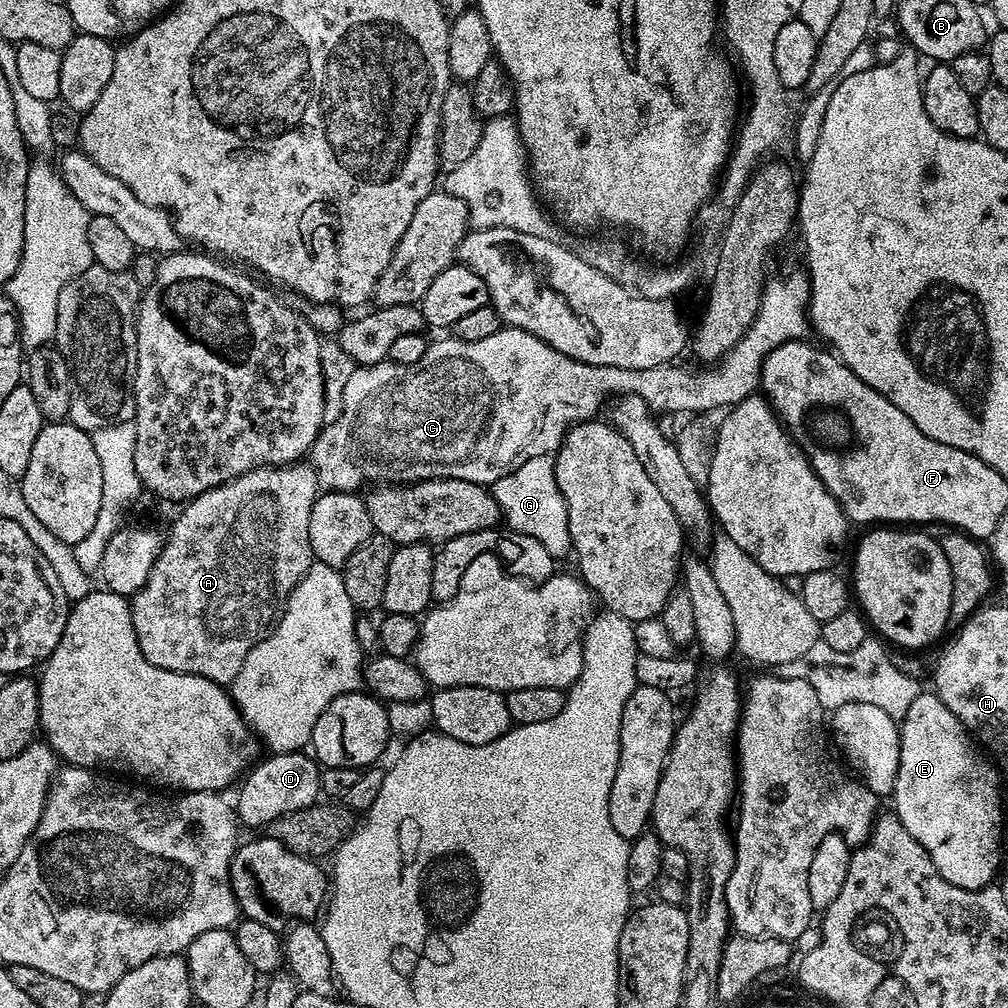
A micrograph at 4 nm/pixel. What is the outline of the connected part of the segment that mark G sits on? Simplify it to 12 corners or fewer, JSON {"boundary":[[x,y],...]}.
{"boundary":[[555,457],[524,462],[491,493],[512,531],[569,555]]}

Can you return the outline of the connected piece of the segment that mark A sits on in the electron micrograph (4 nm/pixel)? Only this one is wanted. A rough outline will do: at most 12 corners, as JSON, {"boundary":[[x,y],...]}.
{"boundary":[[315,468],[187,501],[130,600],[145,658],[232,685],[314,562]]}

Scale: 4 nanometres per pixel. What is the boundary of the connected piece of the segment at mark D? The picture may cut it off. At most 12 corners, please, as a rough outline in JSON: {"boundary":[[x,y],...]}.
{"boundary":[[307,751],[261,759],[234,799],[243,827],[267,829],[322,796]]}

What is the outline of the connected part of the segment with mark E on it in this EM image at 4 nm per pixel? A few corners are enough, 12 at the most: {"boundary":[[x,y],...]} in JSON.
{"boundary":[[935,691],[898,727],[896,817],[948,882],[989,887],[1001,773]]}

